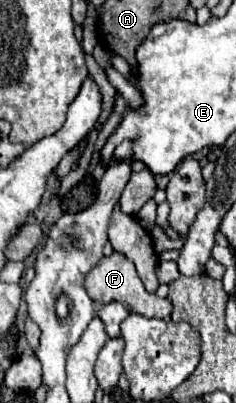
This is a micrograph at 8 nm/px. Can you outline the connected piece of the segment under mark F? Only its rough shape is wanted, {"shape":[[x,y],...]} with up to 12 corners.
{"shape":[[113,251],[85,277],[89,297],[169,319],[173,305],[149,293],[133,261]]}

